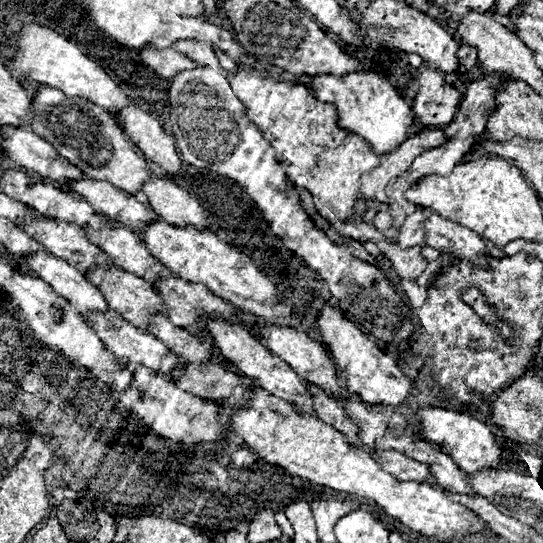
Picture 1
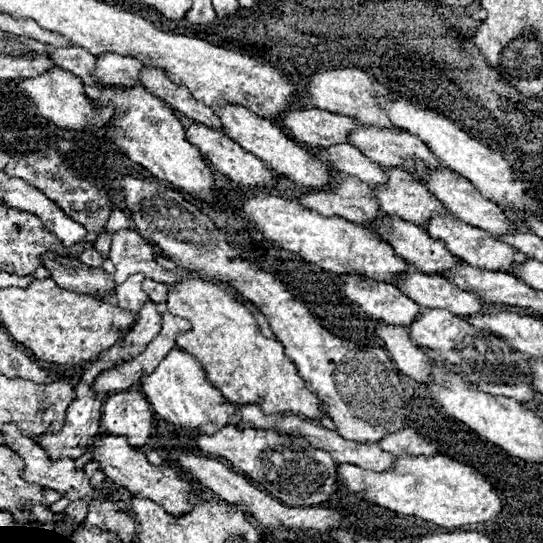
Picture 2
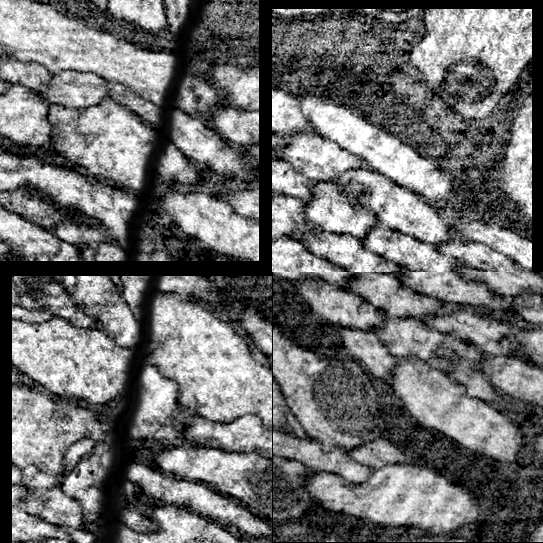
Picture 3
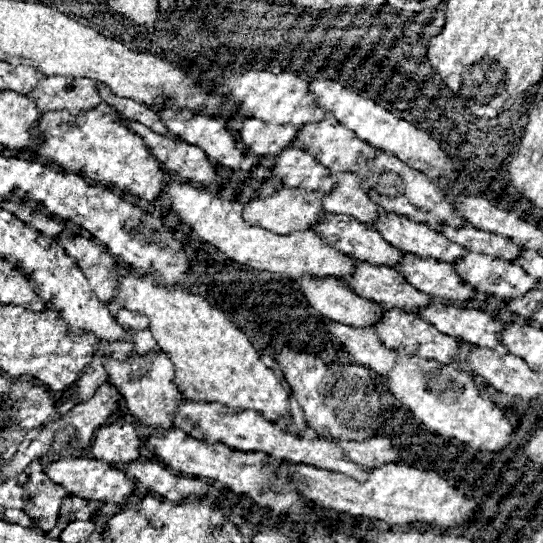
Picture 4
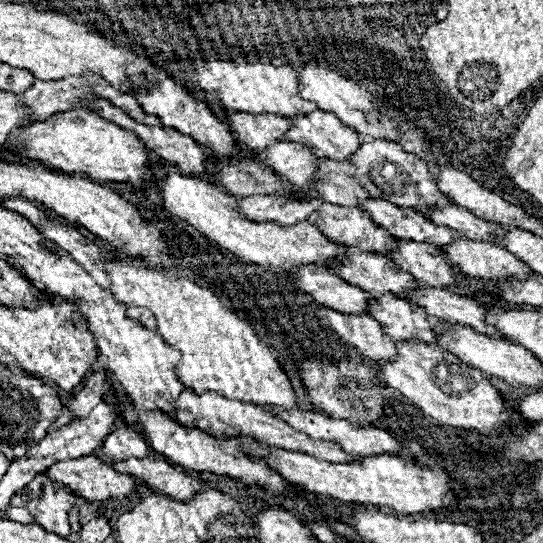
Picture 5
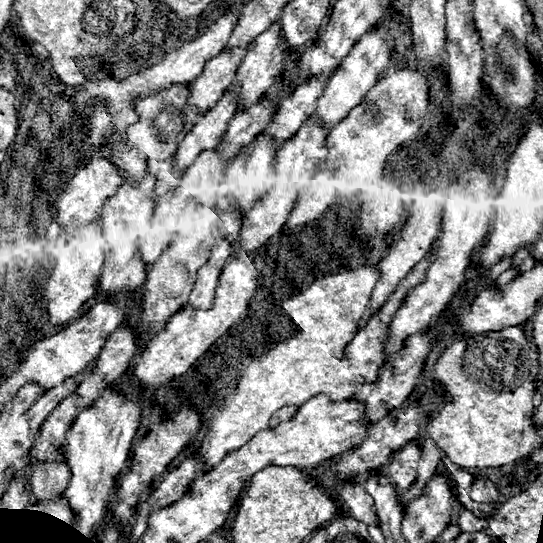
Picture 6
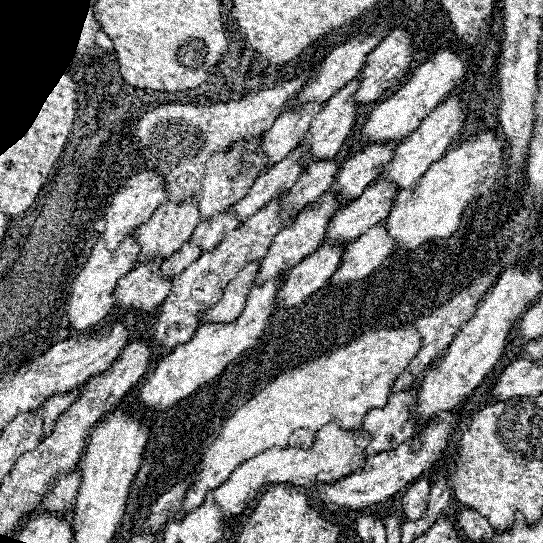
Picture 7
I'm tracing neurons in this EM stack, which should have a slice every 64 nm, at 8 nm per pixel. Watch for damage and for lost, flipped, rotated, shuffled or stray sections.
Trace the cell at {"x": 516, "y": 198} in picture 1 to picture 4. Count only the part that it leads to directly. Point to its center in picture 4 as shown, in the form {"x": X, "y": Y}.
{"x": 38, "y": 344}

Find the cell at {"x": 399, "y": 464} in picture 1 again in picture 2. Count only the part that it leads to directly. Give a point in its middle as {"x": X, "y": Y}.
{"x": 115, "y": 69}

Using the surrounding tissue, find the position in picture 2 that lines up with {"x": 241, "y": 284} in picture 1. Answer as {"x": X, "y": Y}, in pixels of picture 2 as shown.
{"x": 316, "y": 236}

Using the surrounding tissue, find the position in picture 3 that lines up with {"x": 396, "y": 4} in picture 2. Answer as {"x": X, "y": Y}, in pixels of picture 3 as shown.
{"x": 339, "y": 27}

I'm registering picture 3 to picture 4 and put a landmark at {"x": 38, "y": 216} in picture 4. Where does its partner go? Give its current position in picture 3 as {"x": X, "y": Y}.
{"x": 39, "y": 208}

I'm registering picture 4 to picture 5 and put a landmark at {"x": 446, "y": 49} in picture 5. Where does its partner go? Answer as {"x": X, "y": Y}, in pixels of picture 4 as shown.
{"x": 444, "y": 54}

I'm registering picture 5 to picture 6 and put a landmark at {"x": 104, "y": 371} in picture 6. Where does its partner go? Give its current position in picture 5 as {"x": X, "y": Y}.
{"x": 144, "y": 129}

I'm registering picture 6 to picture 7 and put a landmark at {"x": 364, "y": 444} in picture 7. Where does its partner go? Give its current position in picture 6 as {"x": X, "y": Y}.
{"x": 346, "y": 420}

